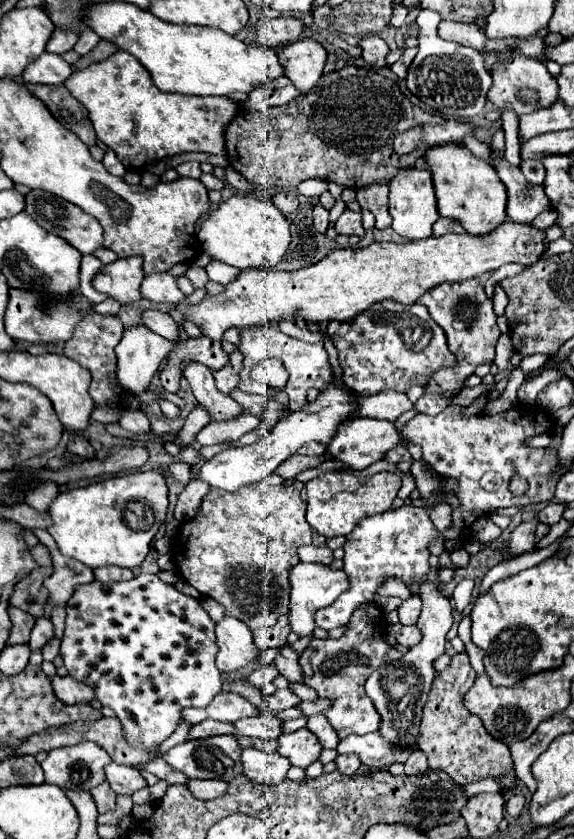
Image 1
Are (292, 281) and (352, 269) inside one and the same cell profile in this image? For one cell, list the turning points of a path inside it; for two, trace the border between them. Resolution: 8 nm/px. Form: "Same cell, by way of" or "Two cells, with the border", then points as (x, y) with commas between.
Same cell, by way of (322, 272)

